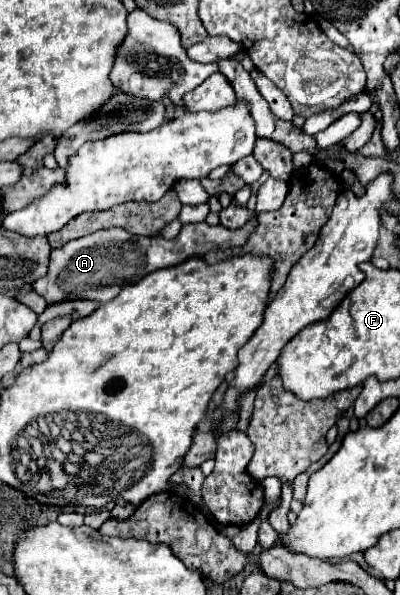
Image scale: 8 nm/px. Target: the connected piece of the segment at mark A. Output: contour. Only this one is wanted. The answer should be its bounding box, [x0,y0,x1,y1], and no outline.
[32,219,254,305]

